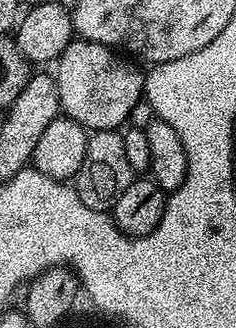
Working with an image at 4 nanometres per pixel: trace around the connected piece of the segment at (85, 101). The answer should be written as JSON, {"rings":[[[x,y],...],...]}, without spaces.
{"rings":[[[74,40],[54,63],[61,111],[89,132],[123,127],[129,121],[127,118],[131,116],[132,109],[144,98],[142,70],[136,67],[139,65],[135,61],[119,56],[124,57],[111,46]]]}

